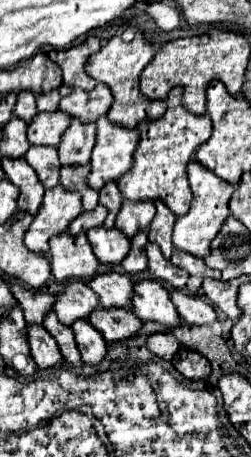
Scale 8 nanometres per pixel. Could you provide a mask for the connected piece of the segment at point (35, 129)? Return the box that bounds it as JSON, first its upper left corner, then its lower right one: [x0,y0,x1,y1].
[29,110,71,146]

